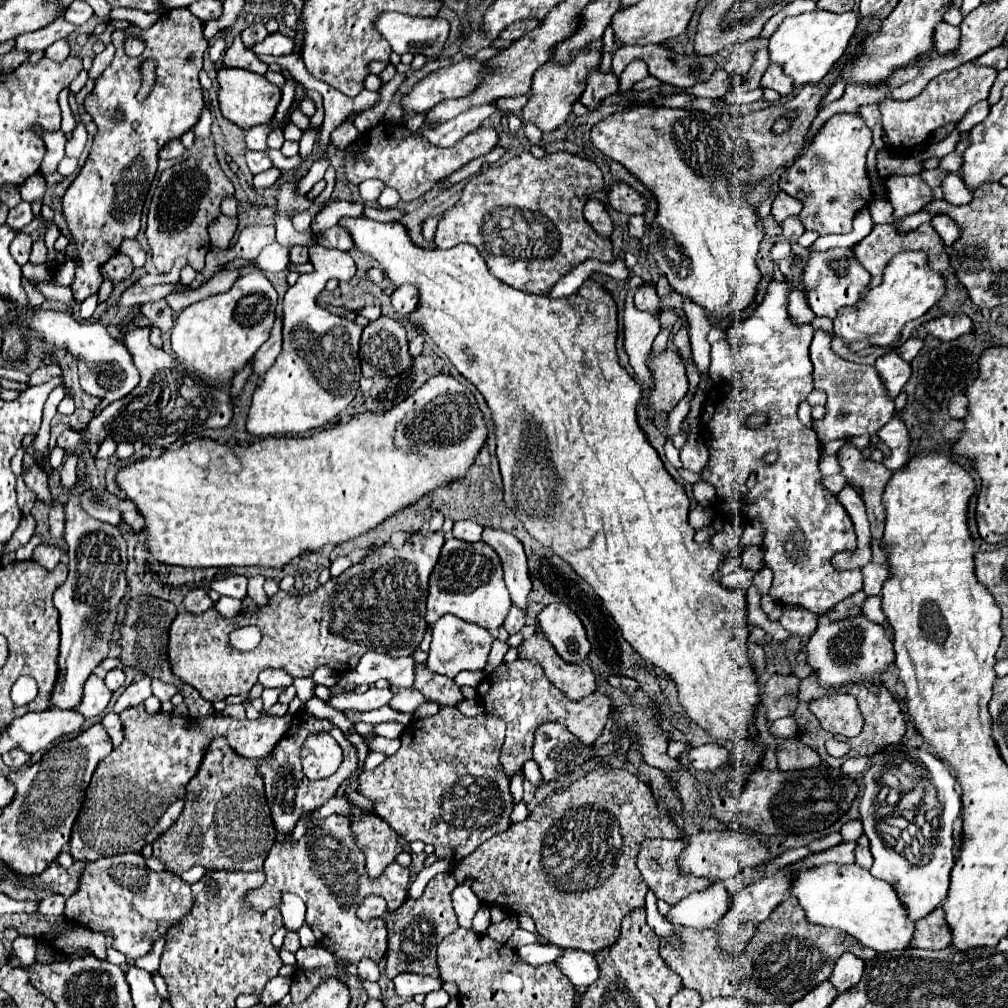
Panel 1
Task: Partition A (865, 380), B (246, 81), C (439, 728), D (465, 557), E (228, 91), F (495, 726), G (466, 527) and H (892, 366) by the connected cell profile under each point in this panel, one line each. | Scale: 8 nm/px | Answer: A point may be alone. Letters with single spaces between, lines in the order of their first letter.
A
B E
C F
D
G
H

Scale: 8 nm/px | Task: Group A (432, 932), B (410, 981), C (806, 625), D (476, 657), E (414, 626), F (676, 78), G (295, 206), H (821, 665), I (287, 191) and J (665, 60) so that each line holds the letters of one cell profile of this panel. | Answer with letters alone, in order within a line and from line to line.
A
B
C
D
E
F J
G I
H

